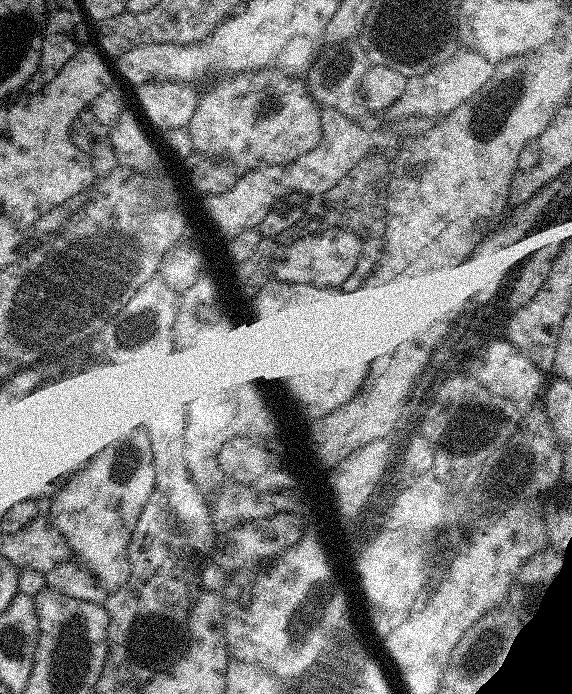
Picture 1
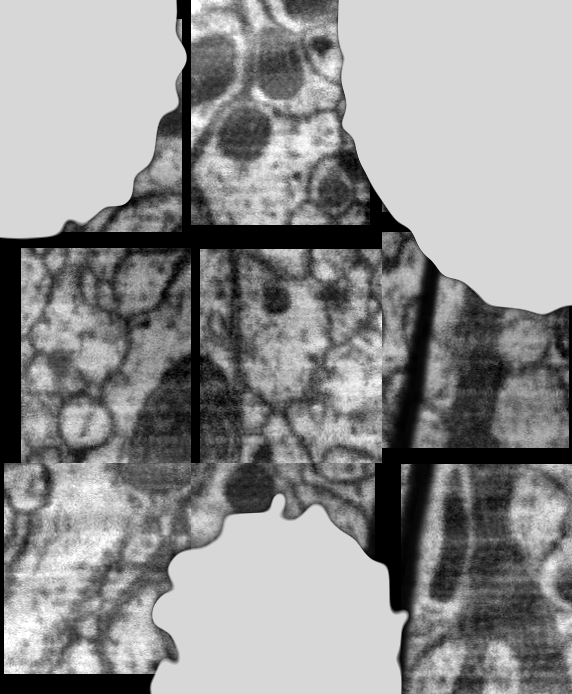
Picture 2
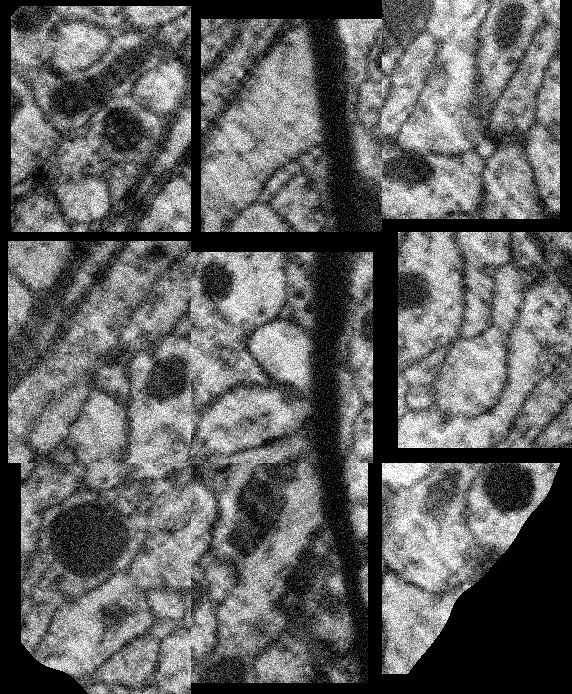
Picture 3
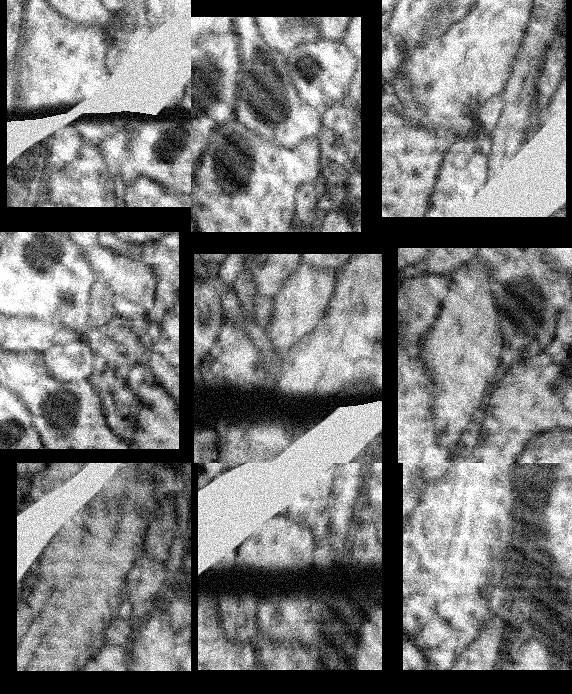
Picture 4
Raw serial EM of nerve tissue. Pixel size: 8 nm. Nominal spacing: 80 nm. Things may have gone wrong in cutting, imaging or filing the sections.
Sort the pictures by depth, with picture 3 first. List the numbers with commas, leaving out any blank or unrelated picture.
3, 1, 2, 4

